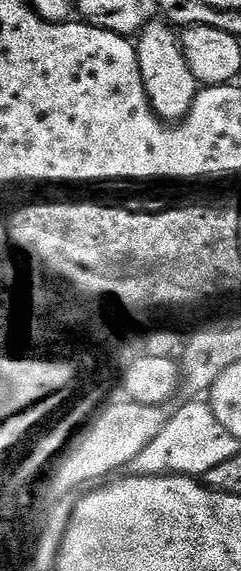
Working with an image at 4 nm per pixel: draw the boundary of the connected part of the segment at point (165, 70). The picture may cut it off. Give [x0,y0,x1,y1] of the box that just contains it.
[135,20,201,122]

